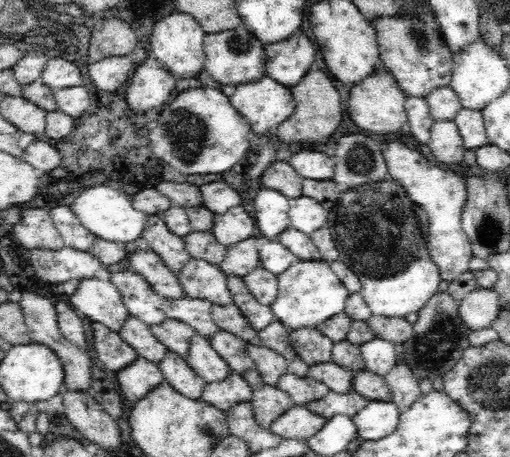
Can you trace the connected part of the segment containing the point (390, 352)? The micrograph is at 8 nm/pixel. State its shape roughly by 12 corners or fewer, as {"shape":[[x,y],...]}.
{"shape":[[374,337],[359,345],[365,369],[386,376],[396,345]]}

